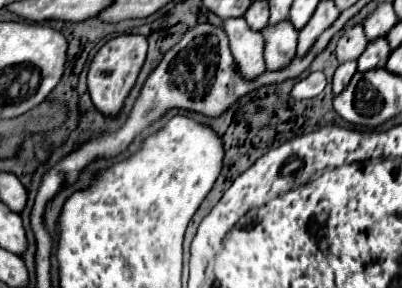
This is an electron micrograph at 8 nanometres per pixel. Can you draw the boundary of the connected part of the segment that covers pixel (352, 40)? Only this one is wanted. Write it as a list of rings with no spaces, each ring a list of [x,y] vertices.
[[[361,25],[345,27],[343,35],[337,39],[337,47],[335,47],[337,61],[347,61],[347,59],[357,61],[359,53],[363,53],[365,45],[367,45],[367,37],[365,37]]]

